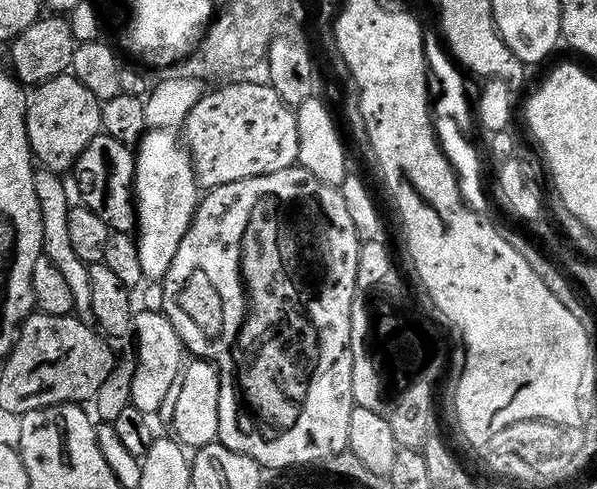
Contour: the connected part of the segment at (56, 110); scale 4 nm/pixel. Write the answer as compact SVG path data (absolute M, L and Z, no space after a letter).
M70 73L48 80L35 91L38 92L29 96L26 108L30 150L43 168L55 173L69 172L91 141L103 134L102 104Z

